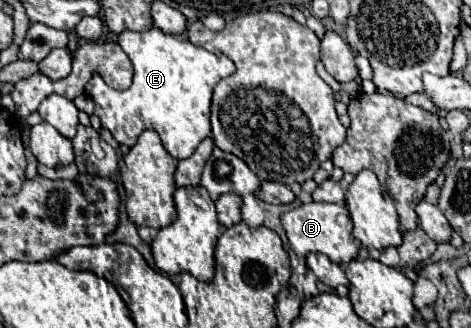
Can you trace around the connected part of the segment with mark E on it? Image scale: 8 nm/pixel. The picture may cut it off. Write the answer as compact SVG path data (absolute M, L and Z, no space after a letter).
M151 28L151 30L145 30L145 32L135 32L135 30L123 30L121 34L107 34L103 40L109 40L109 42L115 42L119 44L125 54L131 58L133 62L133 68L135 68L135 76L133 76L133 84L131 88L127 88L125 92L119 92L119 90L113 90L109 88L101 76L93 74L93 78L89 80L89 84L85 86L85 94L93 100L95 104L95 114L99 116L101 120L101 126L107 128L113 138L119 142L119 144L125 144L125 146L135 146L139 134L147 128L153 128L159 132L161 140L163 140L163 146L165 150L175 158L175 160L181 160L181 158L189 158L195 148L199 146L201 140L205 140L207 136L211 136L211 124L209 124L209 112L211 112L211 96L213 96L213 88L215 84L221 80L221 78L227 78L235 72L235 64L233 60L229 60L227 56L219 54L215 56L213 52L207 52L205 48L201 46L195 46L191 44L189 40L181 38L181 36L171 36L171 34L165 34L161 32L159 28Z

